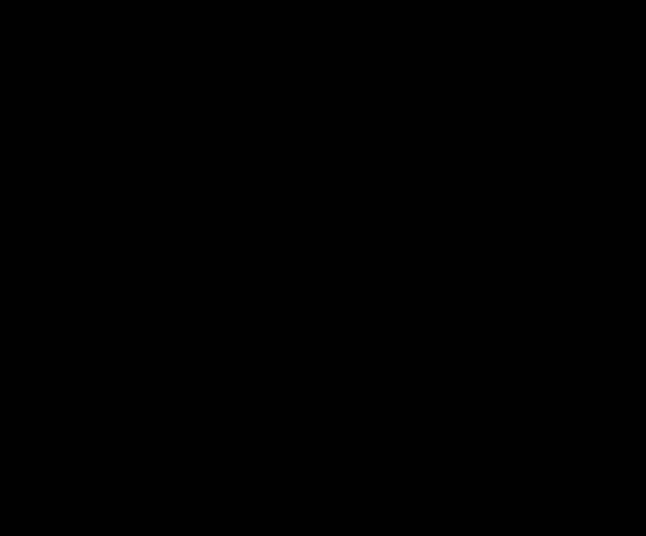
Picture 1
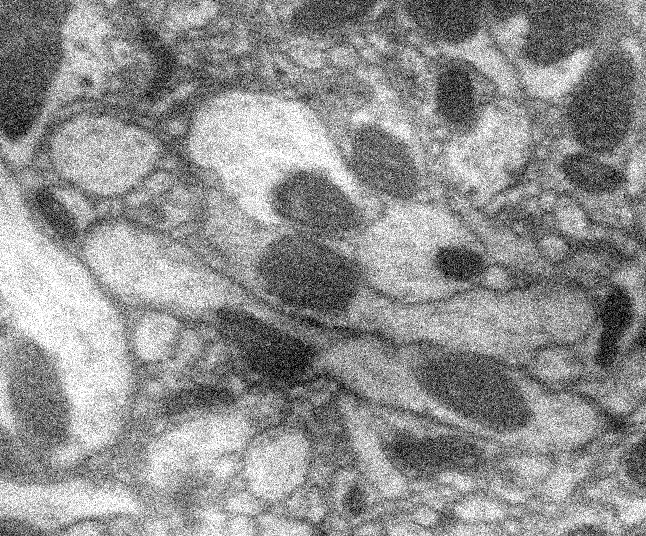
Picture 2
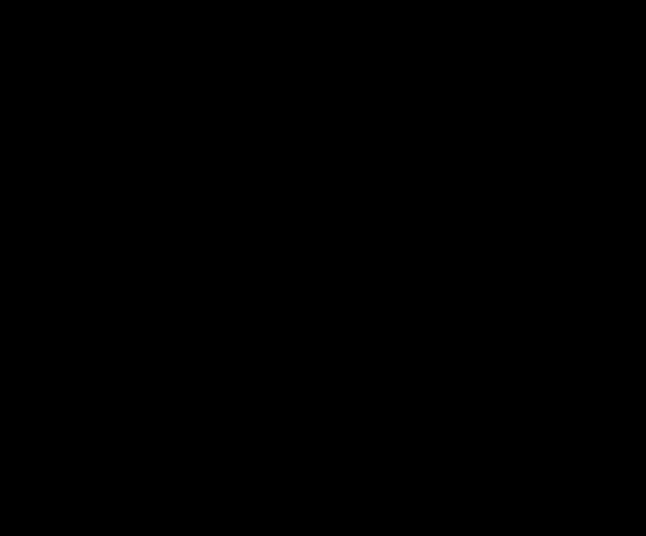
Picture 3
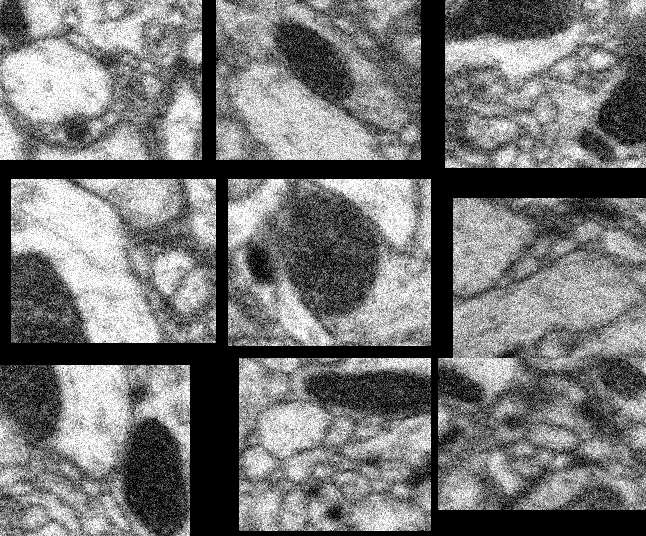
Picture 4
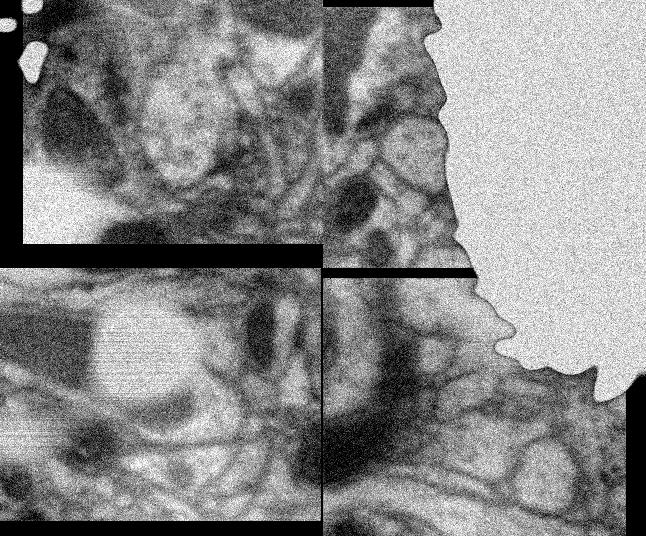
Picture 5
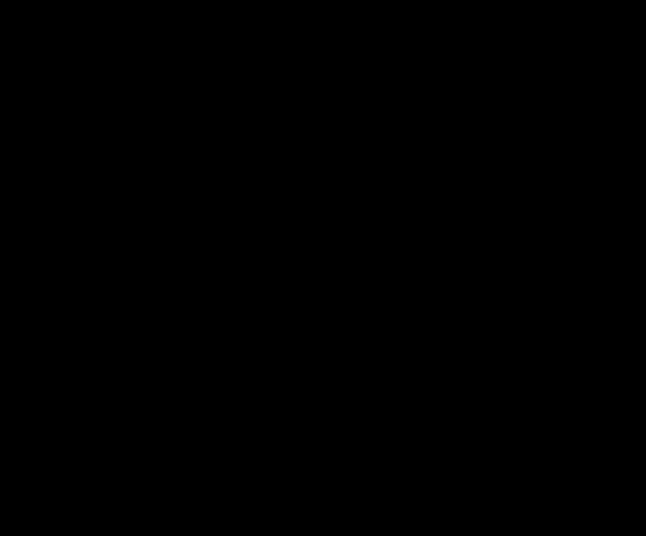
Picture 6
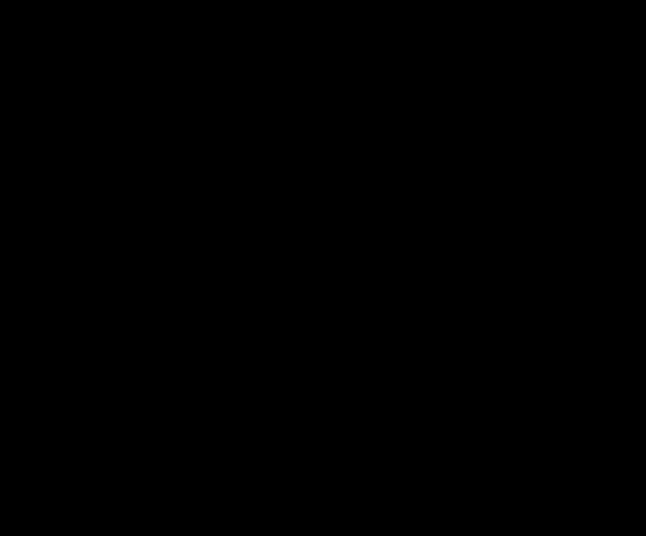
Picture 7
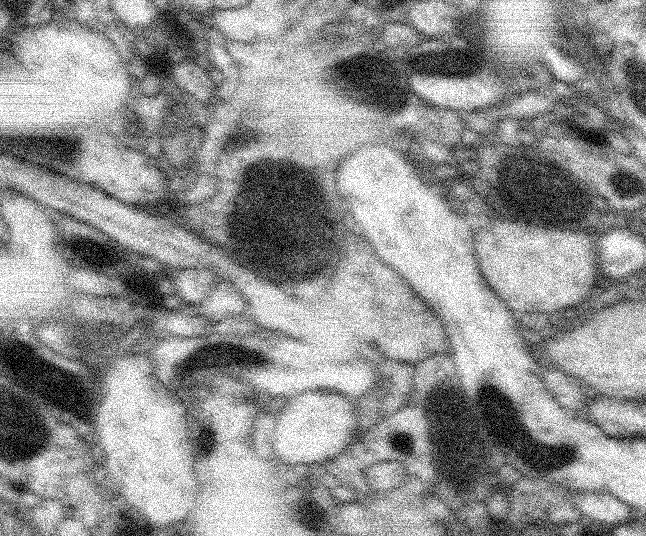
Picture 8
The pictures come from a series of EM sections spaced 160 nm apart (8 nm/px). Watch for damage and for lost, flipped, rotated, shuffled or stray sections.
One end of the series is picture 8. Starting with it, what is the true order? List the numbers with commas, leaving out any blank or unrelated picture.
8, 4, 2, 5

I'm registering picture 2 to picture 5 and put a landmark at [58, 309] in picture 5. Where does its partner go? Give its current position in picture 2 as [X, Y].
[395, 326]

